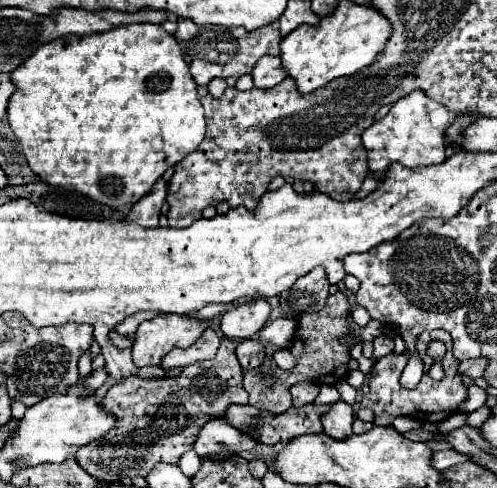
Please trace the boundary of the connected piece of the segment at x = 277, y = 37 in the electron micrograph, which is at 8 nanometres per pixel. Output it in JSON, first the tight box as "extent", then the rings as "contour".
{"extent":[175,19,281,85],"contour":[[[179,19],[177,21],[179,29],[175,33],[175,39],[181,45],[183,59],[187,61],[191,75],[197,85],[207,85],[211,79],[221,77],[227,81],[227,85],[235,85],[235,81],[249,73],[255,63],[263,55],[279,55],[279,45],[281,45],[281,33],[279,33],[279,23],[271,23],[267,27],[261,27],[259,31],[241,31],[237,29],[227,29],[227,27],[199,27],[191,23],[189,19]]]}

